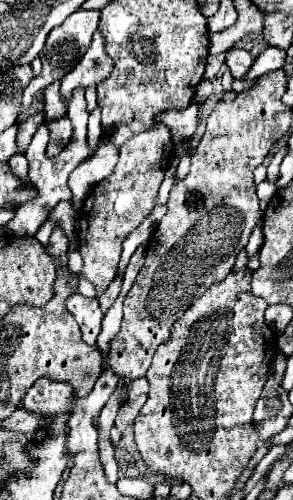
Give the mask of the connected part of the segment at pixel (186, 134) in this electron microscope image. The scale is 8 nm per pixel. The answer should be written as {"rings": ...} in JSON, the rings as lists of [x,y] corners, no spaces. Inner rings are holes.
{"rings":[[[191,102],[189,108],[183,110],[183,112],[167,112],[167,114],[161,114],[159,116],[159,122],[165,124],[171,130],[173,142],[179,142],[179,140],[191,138],[195,134],[195,128],[197,128],[197,112],[199,112],[199,106],[195,102]]]}

